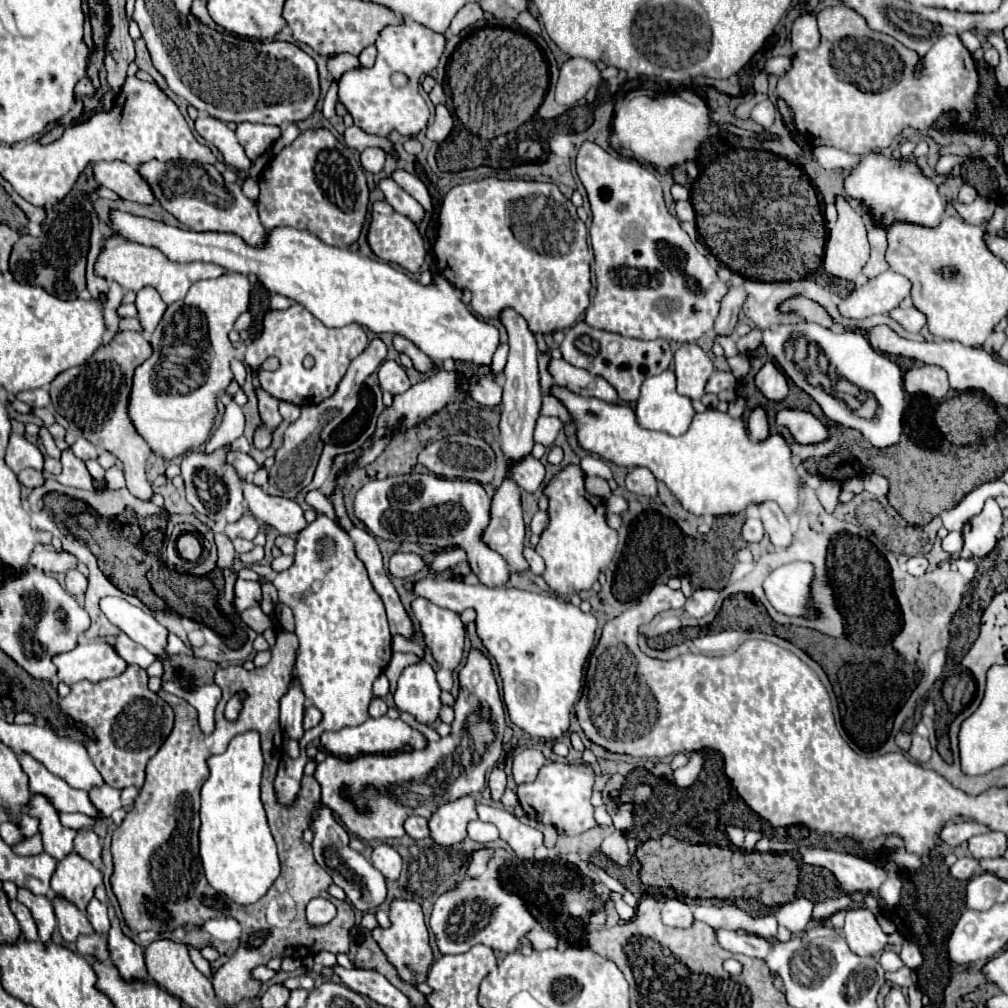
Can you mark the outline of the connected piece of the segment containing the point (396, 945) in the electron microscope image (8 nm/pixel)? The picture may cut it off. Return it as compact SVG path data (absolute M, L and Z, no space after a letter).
M392 901L390 921L392 921L390 929L376 927L372 931L374 939L378 941L378 945L386 953L388 961L398 969L398 973L404 981L408 981L412 985L418 981L426 981L426 973L432 965L432 951L428 945L428 929L424 925L424 915L422 915L420 905L416 901Z

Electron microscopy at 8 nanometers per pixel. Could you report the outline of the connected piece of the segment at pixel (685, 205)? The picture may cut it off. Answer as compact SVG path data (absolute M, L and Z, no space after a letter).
M676 201L676 215L680 221L694 223L694 207L690 201Z

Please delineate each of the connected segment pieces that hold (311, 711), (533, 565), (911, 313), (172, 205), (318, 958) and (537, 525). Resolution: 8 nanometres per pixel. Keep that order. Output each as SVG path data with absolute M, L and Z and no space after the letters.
M306 705L304 709L304 729L312 729L322 719L322 713L314 705Z
M526 547L526 549L524 549L524 557L526 557L532 573L540 575L540 573L544 571L544 559L534 551L534 547Z
M908 307L908 309L894 309L890 311L890 315L906 329L912 333L918 333L924 325L926 325L926 317L922 315L922 311L918 311L916 307Z
M146 161L138 167L138 173L150 183L154 197L160 205L172 213L180 223L192 231L226 231L240 235L248 245L264 243L264 227L258 219L256 203L252 203L238 183L226 183L214 165L186 163L186 161Z
M320 951L313 956L316 968L333 967L337 965L336 956L328 951Z
M542 505L542 507L540 507L540 511L534 515L534 519L532 519L532 523L530 523L532 533L534 533L534 539L536 539L536 537L540 537L540 533L548 527L548 521L550 521L548 511L546 511L546 507Z

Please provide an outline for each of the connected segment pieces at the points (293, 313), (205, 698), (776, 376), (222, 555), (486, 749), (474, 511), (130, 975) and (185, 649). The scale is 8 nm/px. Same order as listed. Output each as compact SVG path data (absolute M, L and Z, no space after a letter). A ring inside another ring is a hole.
M292 303L284 311L268 311L264 315L262 325L264 325L262 335L246 347L246 353L244 353L246 363L258 371L262 387L272 397L300 405L300 407L316 405L316 403L328 399L336 391L350 361L356 355L360 355L364 351L364 347L368 345L368 335L364 331L364 327L360 327L358 323L352 323L352 325L346 325L340 329L328 329L310 311L306 311L300 303ZM270 355L276 355L280 359L280 369L262 371L260 363ZM306 355L312 355L316 361L314 367L310 367L310 369L306 369L302 365L302 359Z
M162 682L162 690L186 699L192 707L196 707L200 717L200 729L204 733L214 731L214 707L222 697L222 689L214 685L204 685L198 689L188 689L175 682Z
M768 361L758 373L756 373L756 387L764 389L764 397L772 399L772 401L780 401L788 395L788 383L784 373L772 363Z
M216 533L216 547L218 547L218 567L220 569L232 567L234 559L236 559L236 551L234 551L232 541L224 533Z
M470 649L466 663L460 673L460 691L454 705L456 719L452 723L452 733L436 743L428 743L424 751L402 751L396 755L362 755L350 761L328 755L316 765L314 777L322 787L322 803L340 819L340 823L362 841L384 841L390 837L404 835L404 819L410 815L430 817L438 805L456 801L466 795L476 795L486 785L486 773L492 769L502 755L502 735L506 729L506 711L498 693L498 683L494 679L492 663L480 649Z
M408 473L370 481L356 493L354 515L380 539L464 549L472 573L488 587L504 585L510 575L508 563L482 543L482 531L490 523L490 499L476 481L438 479L432 473Z
M116 915L110 917L110 923L112 927L108 933L108 951L112 965L118 967L118 973L126 981L148 981L142 947L124 935L120 929L120 919Z
M168 635L168 651L170 653L186 653L186 655L192 655L192 649L188 645L184 645L176 635Z

